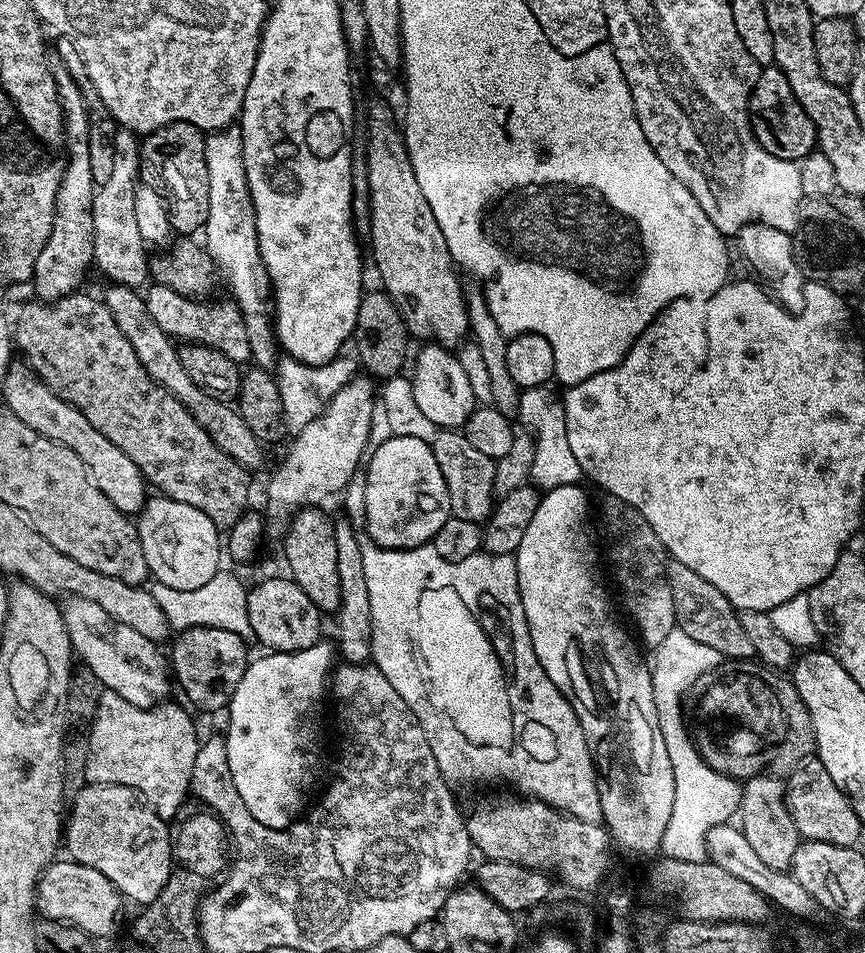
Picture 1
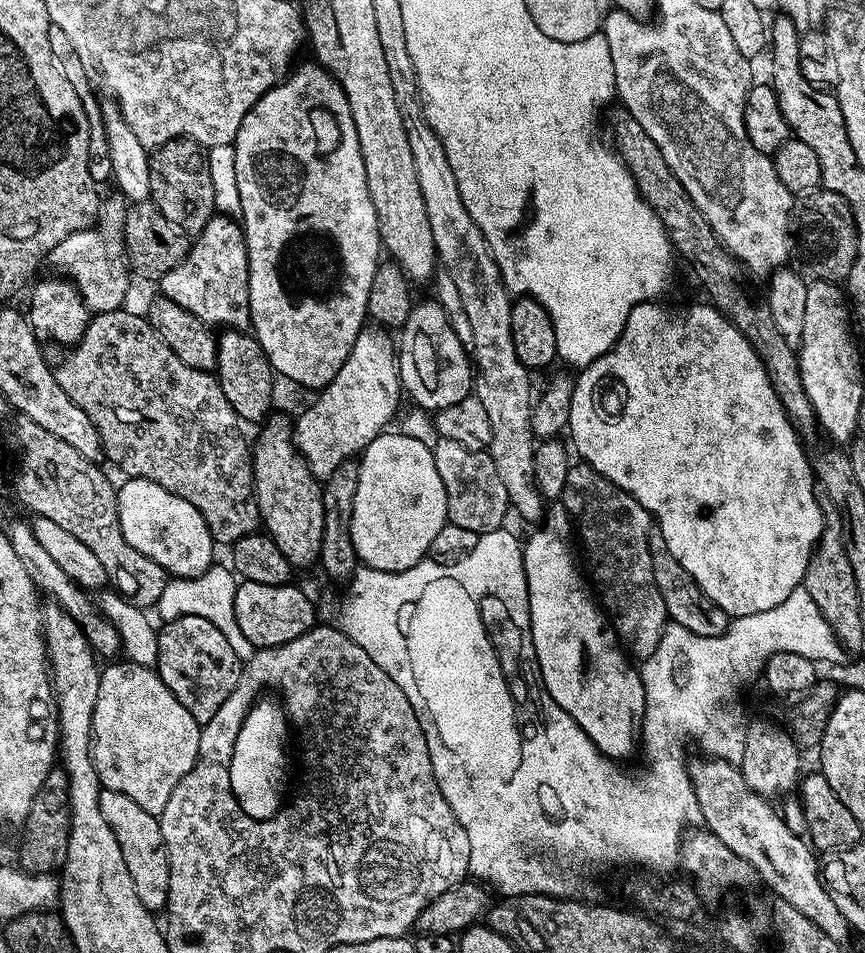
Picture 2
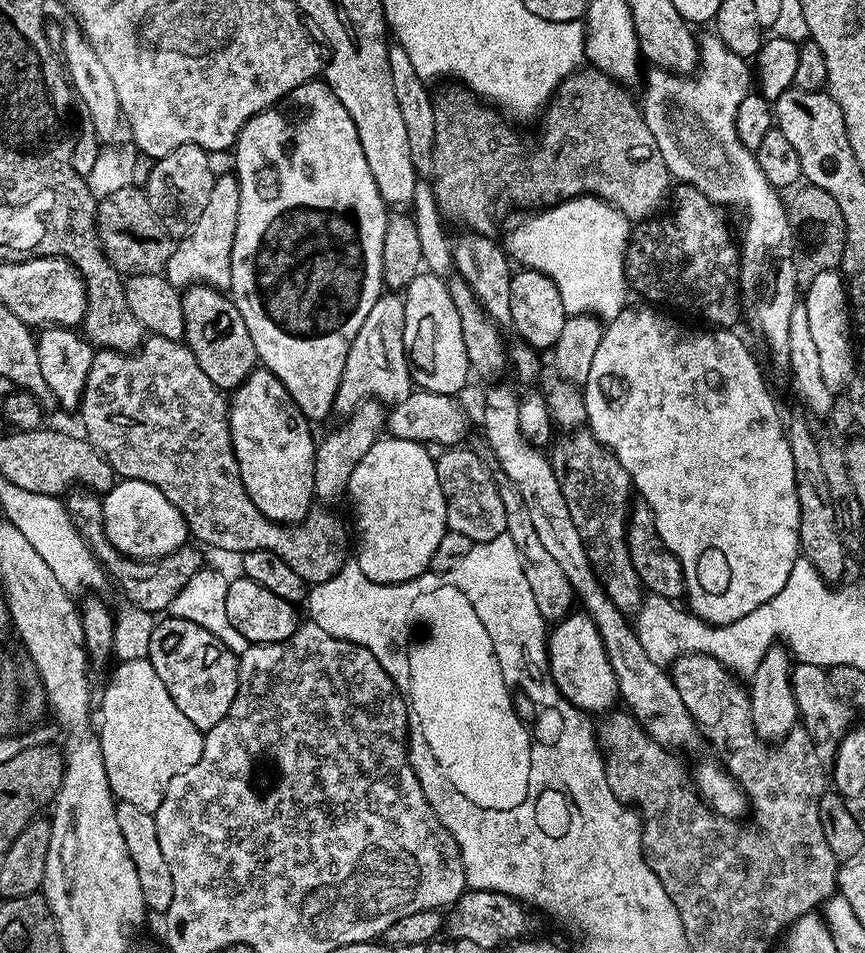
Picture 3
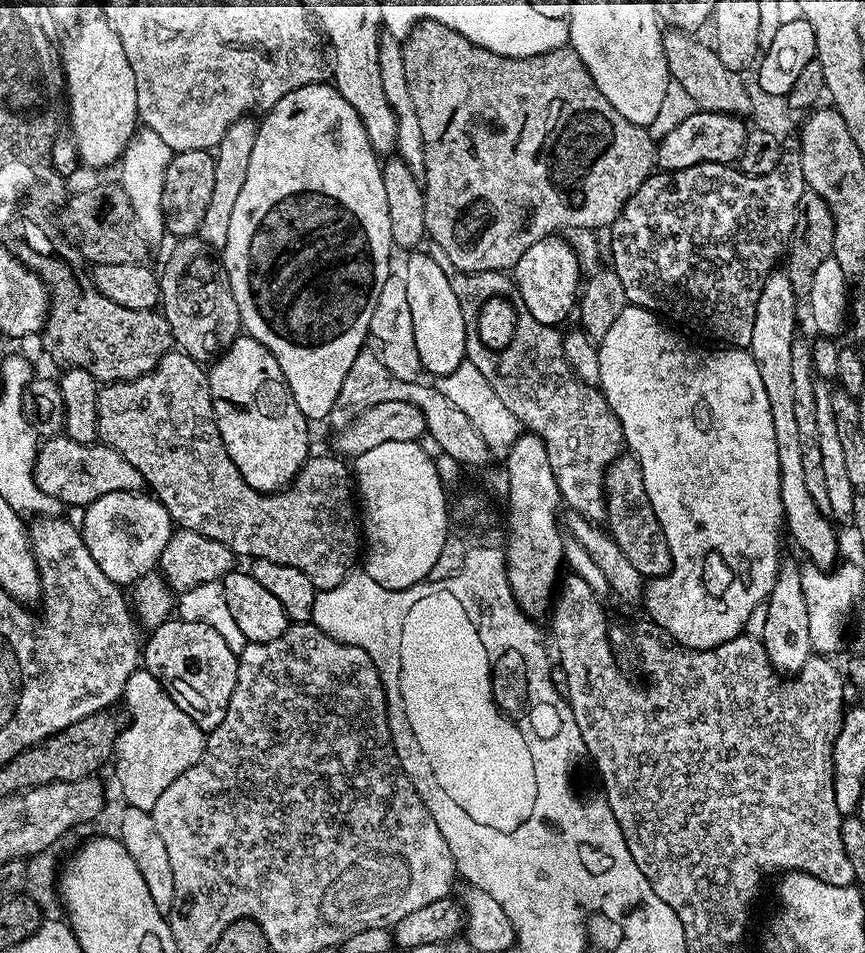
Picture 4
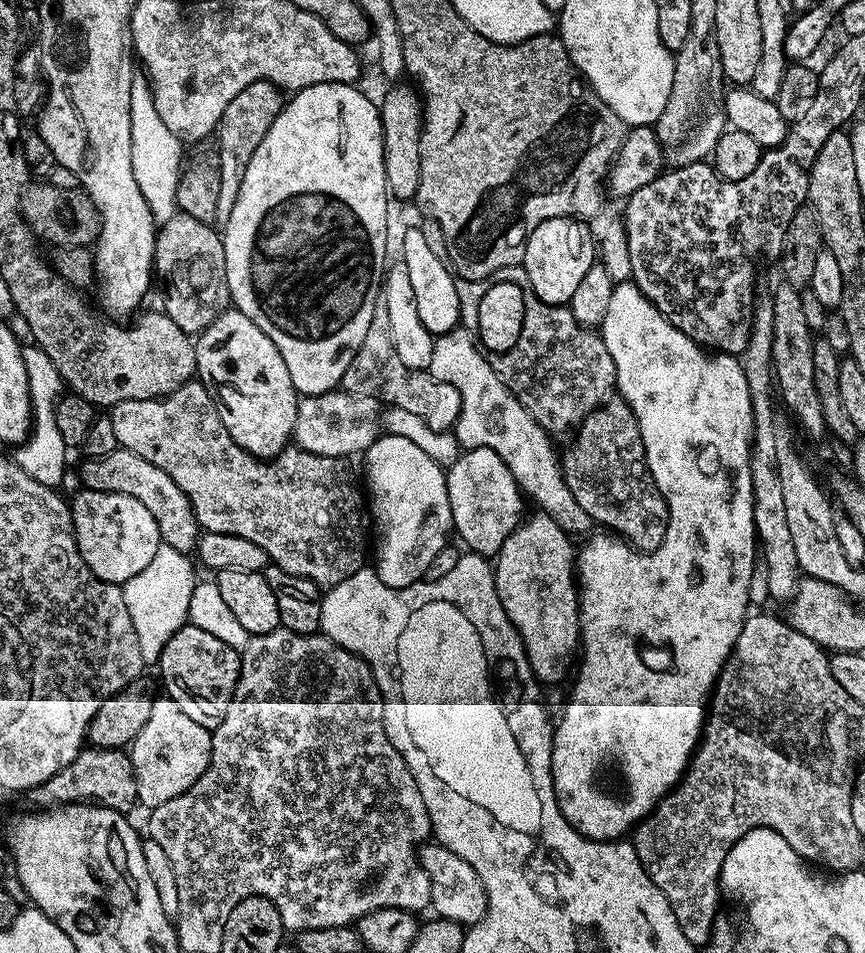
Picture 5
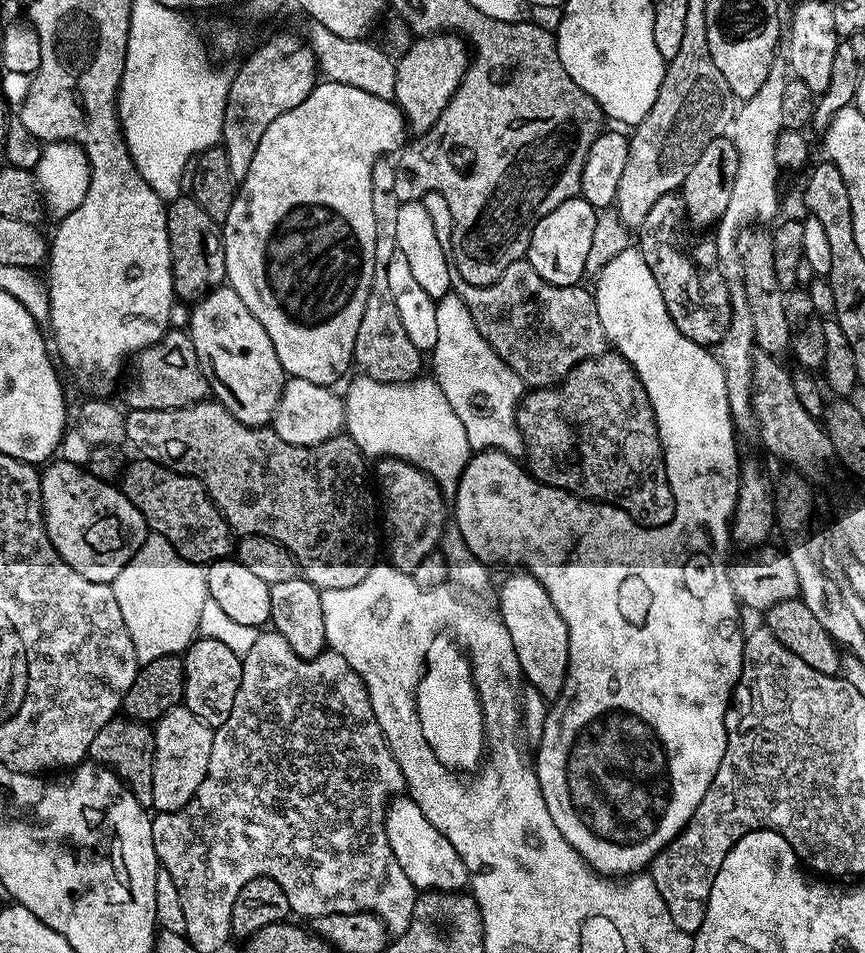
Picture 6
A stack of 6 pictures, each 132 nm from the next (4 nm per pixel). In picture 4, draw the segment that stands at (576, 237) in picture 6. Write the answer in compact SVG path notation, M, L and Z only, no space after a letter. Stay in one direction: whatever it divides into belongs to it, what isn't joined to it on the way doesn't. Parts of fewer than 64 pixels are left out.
M559 235L544 236L518 258L514 269L514 279L518 294L522 294L522 302L526 302L526 310L538 318L538 322L553 326L563 325L568 315L573 315L578 304L578 293L582 288L580 267L582 261L575 247L571 248Z

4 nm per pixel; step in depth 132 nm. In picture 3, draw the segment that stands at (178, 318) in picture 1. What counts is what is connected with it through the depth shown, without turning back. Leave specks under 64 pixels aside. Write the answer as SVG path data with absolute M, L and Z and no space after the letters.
M217 175L214 187L210 190L210 198L202 209L202 218L198 218L191 230L175 241L164 268L163 275L167 276L174 287L183 290L194 284L205 284L221 290L231 289L230 258L234 246L234 230L238 230L239 201L240 183L235 175Z

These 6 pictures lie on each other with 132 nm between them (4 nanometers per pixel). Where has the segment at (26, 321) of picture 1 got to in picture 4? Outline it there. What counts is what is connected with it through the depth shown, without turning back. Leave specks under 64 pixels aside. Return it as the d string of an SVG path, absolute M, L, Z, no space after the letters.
M173 350L164 355L153 372L146 374L142 378L103 385L98 394L99 443L106 445L107 448L118 450L122 454L122 458L126 458L126 462L130 462L130 466L134 466L134 470L138 470L138 474L142 474L144 483L150 489L151 495L155 496L160 501L160 505L170 514L173 525L186 530L194 530L206 538L214 538L214 542L222 542L222 546L226 546L232 552L235 552L237 557L244 558L244 556L248 556L247 558L252 560L269 560L270 562L278 562L282 566L294 566L294 570L302 570L302 574L306 574L306 578L310 578L310 582L317 590L338 586L353 571L354 565L352 563L355 560L357 563L362 552L362 528L358 523L358 504L354 499L354 480L350 475L349 465L347 468L344 465L347 463L336 454L331 454L332 456L312 454L304 461L299 474L292 479L288 487L282 488L278 492L254 490L246 482L246 478L242 478L242 474L238 474L238 466L234 466L230 454L226 454L222 434L216 425L212 395L207 383L208 374L202 367L201 361L196 360L193 356L188 356L185 352Z

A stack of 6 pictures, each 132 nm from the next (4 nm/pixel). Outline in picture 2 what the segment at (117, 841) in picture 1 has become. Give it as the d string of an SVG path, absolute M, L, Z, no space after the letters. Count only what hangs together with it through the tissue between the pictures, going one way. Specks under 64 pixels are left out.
M101 791L100 805L102 814L106 814L106 822L110 822L110 830L114 830L114 838L118 838L118 846L122 846L122 858L126 858L126 870L130 870L130 878L134 878L134 890L138 890L138 898L142 898L142 906L146 906L153 914L159 913L159 908L160 911L167 909L170 866L168 865L166 846L162 842L159 819L146 814L146 810L142 810L142 806L138 806L138 802L126 798L126 794Z

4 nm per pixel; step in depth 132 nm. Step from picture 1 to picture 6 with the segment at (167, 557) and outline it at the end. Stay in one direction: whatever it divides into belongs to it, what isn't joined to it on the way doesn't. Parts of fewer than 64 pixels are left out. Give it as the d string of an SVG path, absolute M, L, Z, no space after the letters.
M53 459L40 472L40 501L44 507L44 525L50 542L62 559L82 574L82 578L90 578L90 582L99 584L111 584L119 571L134 559L149 536L149 526L134 502L130 502L130 498L126 498L115 483L94 478L81 465L79 468L68 460L60 459Z

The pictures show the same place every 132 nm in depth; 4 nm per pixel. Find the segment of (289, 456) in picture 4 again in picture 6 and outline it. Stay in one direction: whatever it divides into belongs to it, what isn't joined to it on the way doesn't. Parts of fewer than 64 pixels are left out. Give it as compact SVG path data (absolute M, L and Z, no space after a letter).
M231 286L216 288L195 301L191 308L192 317L186 331L192 337L202 374L206 374L215 403L251 428L271 425L278 398L282 398L286 373L262 322L250 314L246 302L238 298Z

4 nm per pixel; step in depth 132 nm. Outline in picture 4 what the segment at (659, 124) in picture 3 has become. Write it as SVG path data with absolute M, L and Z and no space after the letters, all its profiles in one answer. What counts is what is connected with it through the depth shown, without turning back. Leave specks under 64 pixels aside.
M773 270L766 278L762 290L758 294L758 306L754 314L754 338L752 339L751 354L758 366L758 374L762 374L762 390L766 390L766 402L770 402L770 419L774 422L774 442L778 442L778 470L780 471L780 497L784 507L784 523L786 532L796 539L796 544L805 552L807 559L817 567L830 570L838 562L840 544L836 541L833 521L825 512L818 510L814 498L810 498L810 489L806 487L806 478L802 467L802 438L798 434L798 422L794 415L794 358L792 347L798 338L796 332L796 304L798 298L790 286L787 271Z

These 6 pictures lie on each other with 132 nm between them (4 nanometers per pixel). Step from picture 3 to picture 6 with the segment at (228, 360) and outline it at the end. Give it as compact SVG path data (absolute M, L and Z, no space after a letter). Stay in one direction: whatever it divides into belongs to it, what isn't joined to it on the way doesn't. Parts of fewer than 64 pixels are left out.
M181 194L167 205L172 277L177 301L195 302L221 287L226 280L226 254L221 225L191 195Z

